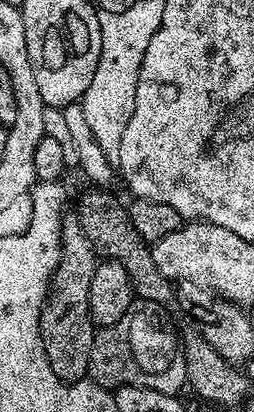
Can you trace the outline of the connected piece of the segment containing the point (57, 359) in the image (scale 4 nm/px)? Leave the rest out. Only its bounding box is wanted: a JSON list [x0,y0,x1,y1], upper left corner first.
[38,216,100,382]

